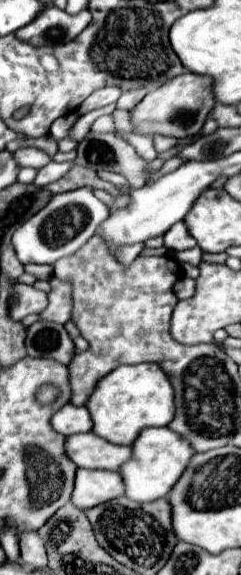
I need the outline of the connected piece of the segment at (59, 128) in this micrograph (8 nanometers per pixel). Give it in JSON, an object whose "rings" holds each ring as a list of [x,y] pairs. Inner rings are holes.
{"rings":[[[69,113],[69,115],[65,115],[65,117],[59,117],[59,119],[51,125],[51,135],[53,135],[55,139],[63,139],[63,137],[67,135],[69,127],[75,123],[77,117],[79,117],[77,113]]]}

